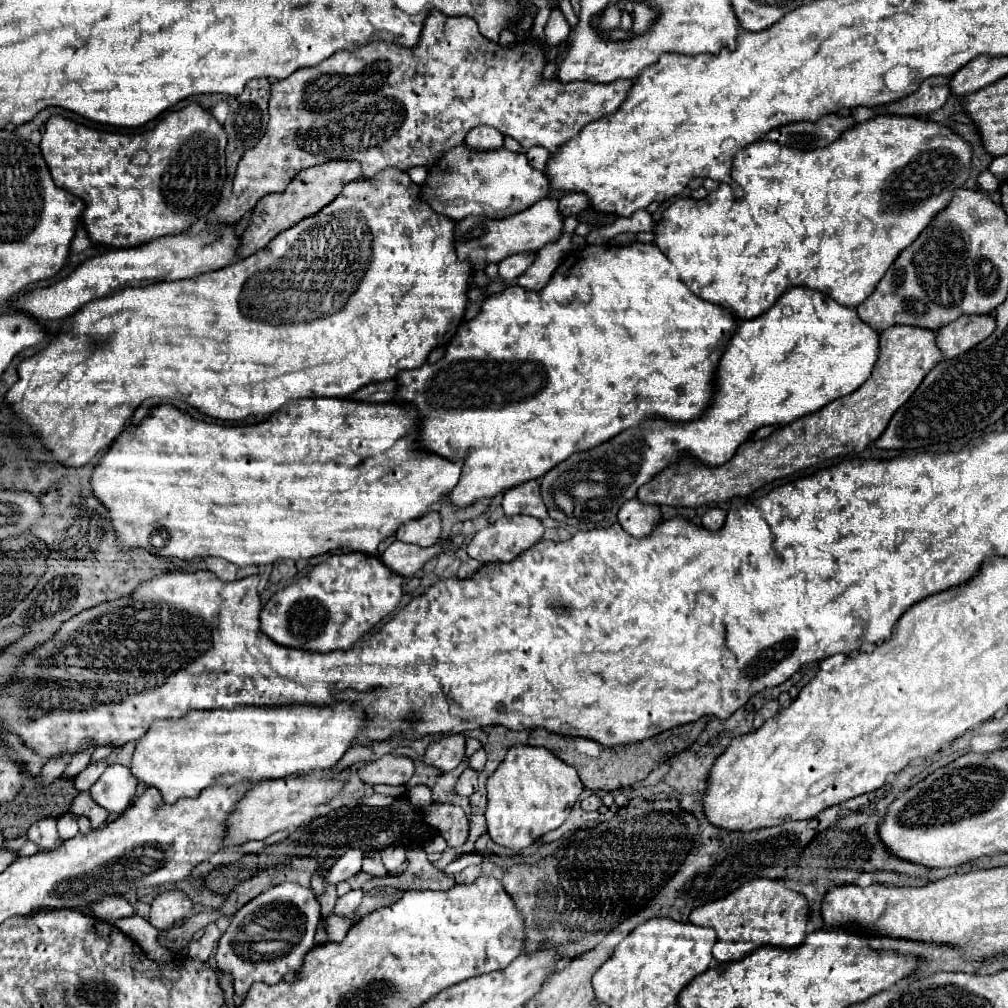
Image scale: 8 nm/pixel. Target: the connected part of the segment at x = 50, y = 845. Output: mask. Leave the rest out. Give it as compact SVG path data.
M43 818L43 820L35 822L27 832L27 840L37 844L41 852L51 852L63 844L59 840L55 818Z

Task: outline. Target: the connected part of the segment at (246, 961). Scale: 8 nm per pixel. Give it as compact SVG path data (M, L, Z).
M295 882L277 884L245 904L231 918L231 926L219 938L215 952L217 968L233 974L235 994L243 998L253 982L277 984L287 972L299 970L303 956L313 948L319 916L319 900L311 888Z

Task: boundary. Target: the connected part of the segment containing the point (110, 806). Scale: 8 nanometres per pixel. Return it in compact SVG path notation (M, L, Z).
M113 764L107 766L99 780L89 788L89 794L95 804L105 808L109 814L123 814L135 796L137 784L131 780L127 766Z

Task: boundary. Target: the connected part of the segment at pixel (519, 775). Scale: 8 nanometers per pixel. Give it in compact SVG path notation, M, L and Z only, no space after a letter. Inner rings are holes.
M509 748L505 760L487 780L487 834L495 844L519 852L535 844L543 834L559 828L581 792L583 784L575 768L545 748Z

